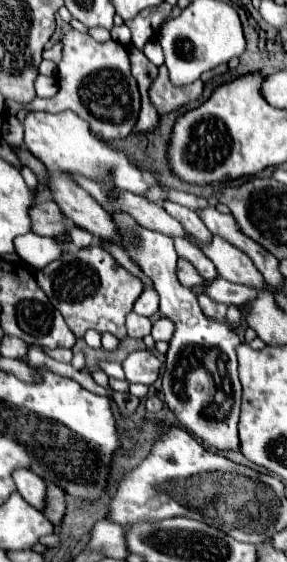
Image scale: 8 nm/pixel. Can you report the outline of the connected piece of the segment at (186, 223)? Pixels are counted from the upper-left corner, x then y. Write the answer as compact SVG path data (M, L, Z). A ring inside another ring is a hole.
M166 201L162 207L164 207L172 217L176 217L176 219L182 223L182 227L186 229L186 233L188 233L192 239L196 239L198 243L204 243L204 245L206 245L206 241L210 241L212 233L206 229L206 225L204 225L202 219L198 217L198 213L190 211L188 207L182 207L182 205L178 205L178 203L172 203L172 201Z

